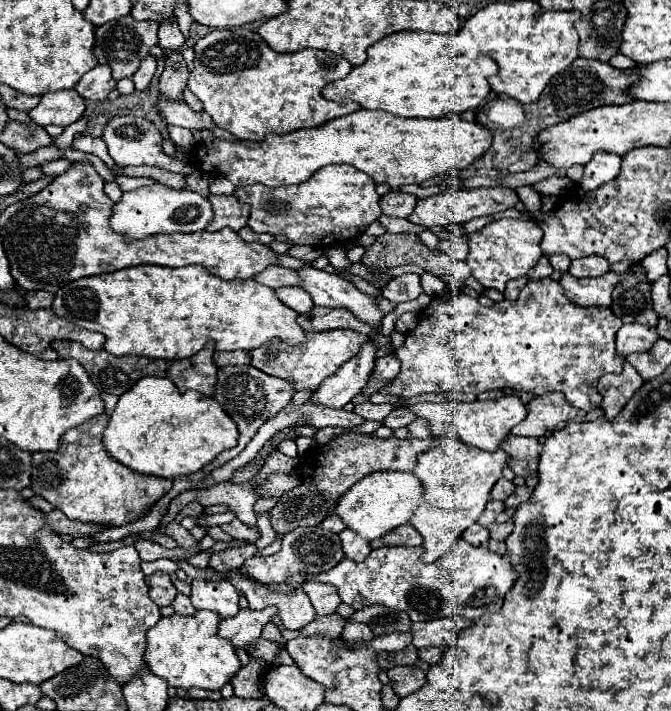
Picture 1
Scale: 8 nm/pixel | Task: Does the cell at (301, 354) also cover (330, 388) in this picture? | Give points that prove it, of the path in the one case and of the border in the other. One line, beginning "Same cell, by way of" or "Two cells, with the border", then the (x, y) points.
Two cells, with the border (313, 393), (318, 391), (321, 383), (326, 378), (332, 377), (337, 372), (337, 369), (341, 368), (341, 365), (344, 365), (349, 359), (356, 357)

